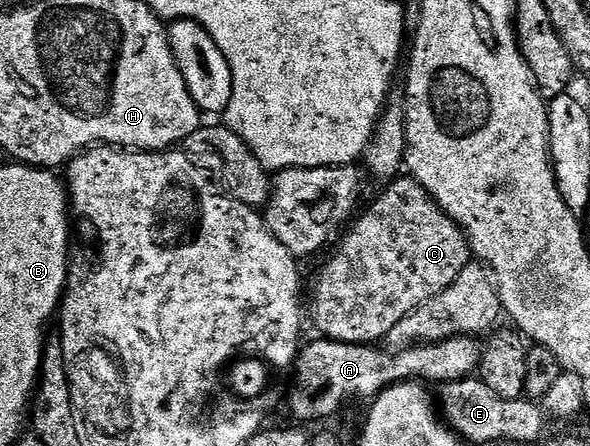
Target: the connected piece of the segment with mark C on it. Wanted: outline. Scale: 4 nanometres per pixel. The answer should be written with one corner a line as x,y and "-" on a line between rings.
400,176
388,181
382,190
383,195
350,223
351,231
340,240
327,266
320,268
315,282
315,299
311,306
309,302
309,310
315,313
315,326
323,333
320,335
332,342
370,345
386,339
398,321
449,288
473,258
462,228
432,200
416,178

